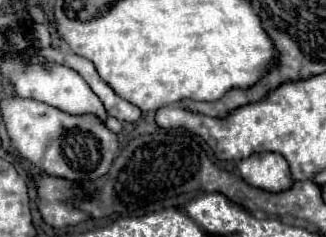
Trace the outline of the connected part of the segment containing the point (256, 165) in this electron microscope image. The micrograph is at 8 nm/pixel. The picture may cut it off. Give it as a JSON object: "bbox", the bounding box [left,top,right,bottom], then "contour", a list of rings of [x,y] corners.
{"bbox":[237,154,293,192],"contour":[[[253,154],[237,164],[241,178],[255,188],[267,192],[285,192],[293,186],[289,164],[281,154]]]}

